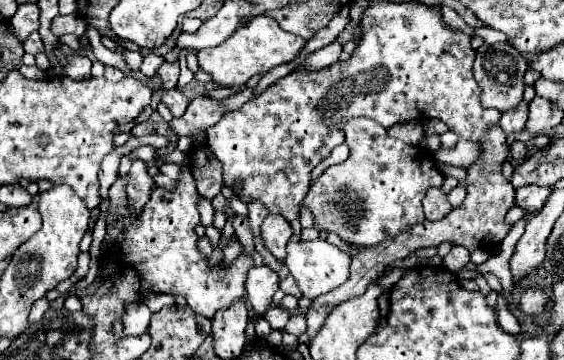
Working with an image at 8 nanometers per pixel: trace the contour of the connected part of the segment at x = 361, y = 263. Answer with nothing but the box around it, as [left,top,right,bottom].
[307,127,515,337]

